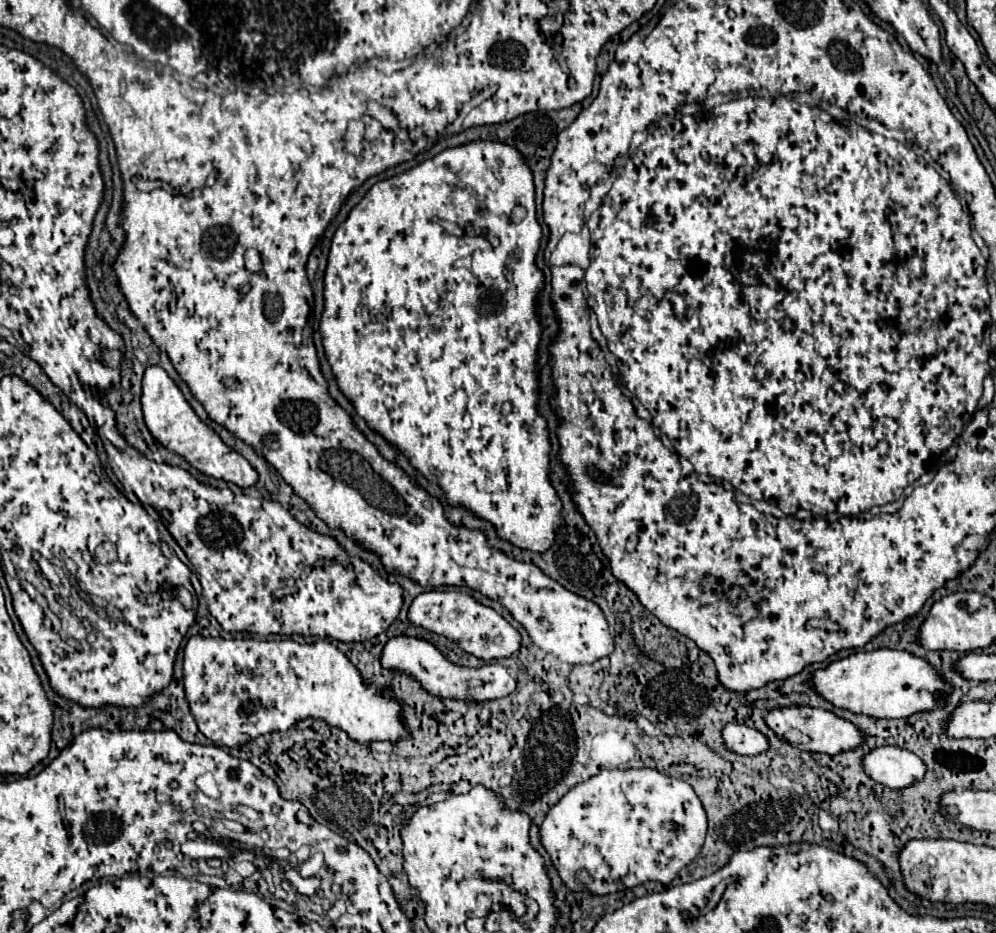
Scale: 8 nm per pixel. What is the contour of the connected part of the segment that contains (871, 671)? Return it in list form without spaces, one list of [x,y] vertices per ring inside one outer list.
[[[896,649],[852,653],[830,663],[828,669],[816,671],[812,683],[836,707],[878,719],[902,719],[920,711],[934,711],[948,699],[948,687],[952,687],[924,657]]]

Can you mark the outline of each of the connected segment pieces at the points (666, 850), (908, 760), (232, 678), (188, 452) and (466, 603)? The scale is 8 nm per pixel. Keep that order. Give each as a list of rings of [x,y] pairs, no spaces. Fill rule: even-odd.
[[[656,769],[602,771],[588,781],[570,789],[546,815],[540,837],[552,857],[554,867],[572,891],[592,891],[598,895],[630,889],[652,879],[674,879],[676,873],[696,857],[702,849],[708,829],[706,811],[694,789],[674,777],[666,777]]]
[[[878,747],[864,757],[866,773],[884,783],[890,789],[904,789],[912,783],[920,783],[926,775],[924,761],[912,751],[904,751],[900,747]]]
[[[200,635],[190,637],[184,649],[184,687],[198,729],[210,741],[222,747],[238,747],[260,735],[272,731],[286,731],[308,717],[322,719],[328,725],[346,731],[348,737],[358,743],[396,743],[400,739],[412,737],[408,725],[404,723],[404,707],[400,707],[400,699],[396,699],[392,691],[388,691],[388,687],[364,683],[356,665],[326,639],[320,639],[312,645],[300,645],[292,639],[258,641]]]
[[[148,367],[144,373],[144,381],[142,381],[142,411],[144,411],[144,421],[150,429],[150,433],[170,451],[182,455],[192,467],[196,467],[198,471],[216,477],[216,479],[224,479],[230,483],[236,483],[238,487],[252,487],[258,481],[258,473],[256,469],[234,449],[230,449],[220,437],[218,433],[208,427],[196,413],[194,409],[188,405],[188,401],[184,399],[182,391],[178,389],[178,385],[168,377],[168,373],[162,367]]]
[[[432,589],[432,591],[420,593],[410,605],[408,619],[418,627],[444,635],[466,653],[484,661],[512,657],[520,651],[520,643],[522,643],[518,629],[514,629],[498,611],[478,603],[472,595],[456,589],[446,589],[446,591]]]

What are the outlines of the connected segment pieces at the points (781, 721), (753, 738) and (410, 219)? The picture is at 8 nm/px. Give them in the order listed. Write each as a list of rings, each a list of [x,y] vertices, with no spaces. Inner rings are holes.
[[[802,705],[802,707],[784,707],[784,709],[774,709],[770,711],[766,717],[768,727],[774,729],[774,733],[778,737],[782,737],[786,731],[790,729],[798,729],[804,735],[808,735],[808,741],[800,743],[798,749],[802,751],[814,751],[814,753],[828,753],[828,755],[836,755],[840,751],[854,751],[860,745],[866,743],[864,739],[864,731],[860,731],[860,727],[856,727],[852,721],[838,717],[832,711],[824,711],[824,709],[814,709],[810,705]]]
[[[728,723],[722,731],[722,737],[726,747],[738,755],[758,755],[770,747],[766,735],[754,727],[744,727],[740,723]]]
[[[476,141],[462,147],[446,149],[434,159],[428,159],[402,175],[396,175],[386,181],[378,181],[364,195],[364,199],[350,211],[348,219],[338,227],[328,253],[328,267],[324,275],[324,313],[320,321],[320,333],[328,363],[332,365],[332,371],[338,379],[342,393],[356,405],[358,415],[366,419],[376,433],[380,433],[384,439],[394,443],[426,479],[436,481],[444,489],[452,505],[464,505],[478,517],[488,519],[496,527],[502,539],[530,551],[546,551],[554,543],[556,527],[562,525],[562,515],[560,515],[562,505],[554,487],[548,481],[550,441],[546,433],[546,421],[536,413],[536,401],[538,401],[536,345],[540,341],[542,327],[538,325],[534,313],[534,299],[538,289],[542,287],[544,277],[536,269],[534,259],[540,247],[540,237],[542,237],[542,227],[536,221],[532,173],[516,149],[492,141]],[[516,205],[526,209],[526,215],[520,221],[512,219],[512,211]],[[438,221],[450,221],[454,225],[472,225],[478,230],[475,231],[475,236],[466,235],[464,232],[465,240],[463,240],[462,237],[438,227]],[[481,231],[490,237],[496,237],[500,245],[490,251],[490,263],[492,261],[494,263],[488,269],[484,269],[484,277],[476,277],[468,269],[456,269],[454,263],[460,258],[471,256],[474,251],[481,248],[479,246]],[[504,401],[512,403],[512,411],[508,415],[502,415],[500,411]]]

